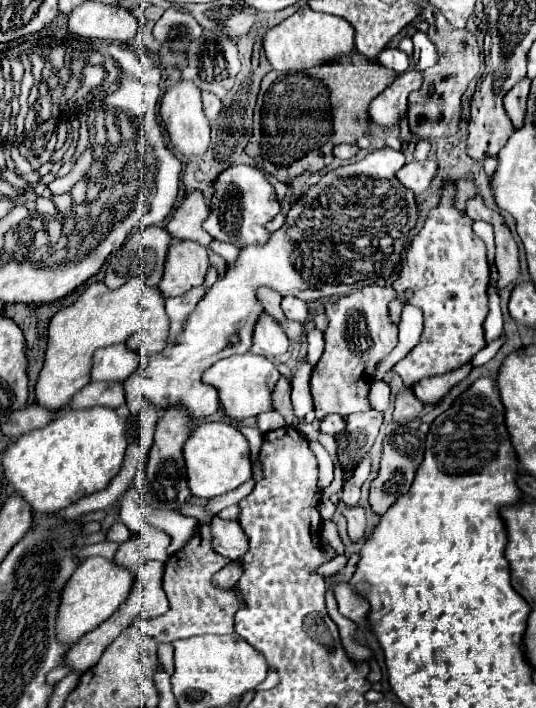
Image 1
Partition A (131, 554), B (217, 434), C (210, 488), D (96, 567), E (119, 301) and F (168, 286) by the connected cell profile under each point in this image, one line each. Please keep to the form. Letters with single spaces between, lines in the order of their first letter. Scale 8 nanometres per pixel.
A
B C
D
E
F

